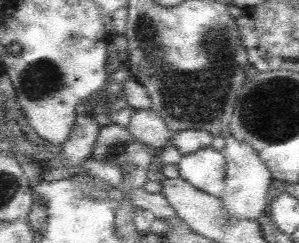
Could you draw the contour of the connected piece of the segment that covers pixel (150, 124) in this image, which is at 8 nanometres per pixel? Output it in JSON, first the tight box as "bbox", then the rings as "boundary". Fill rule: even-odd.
{"bbox":[128,109,172,149],"boundary":[[[154,109],[134,110],[128,118],[131,136],[149,149],[164,148],[171,141],[172,132]]]}

